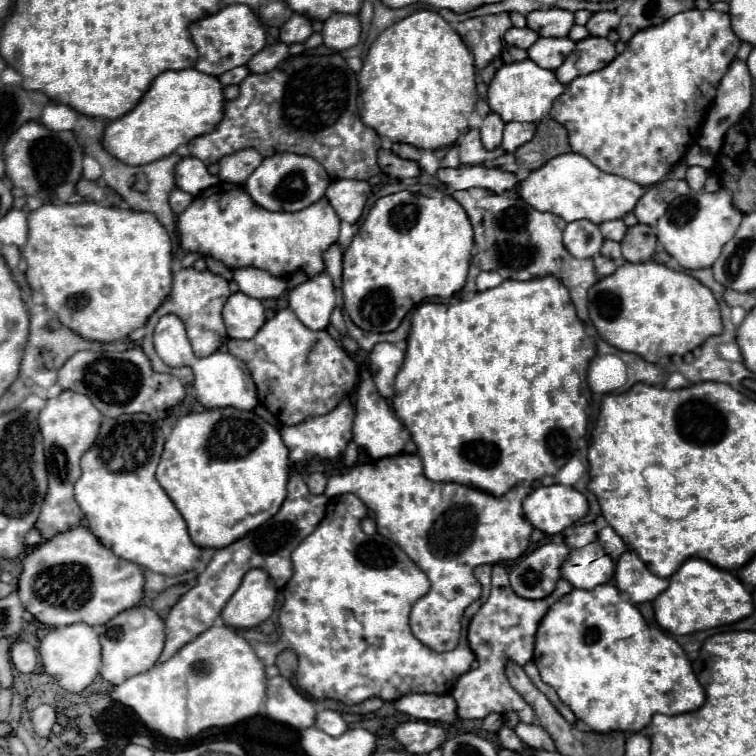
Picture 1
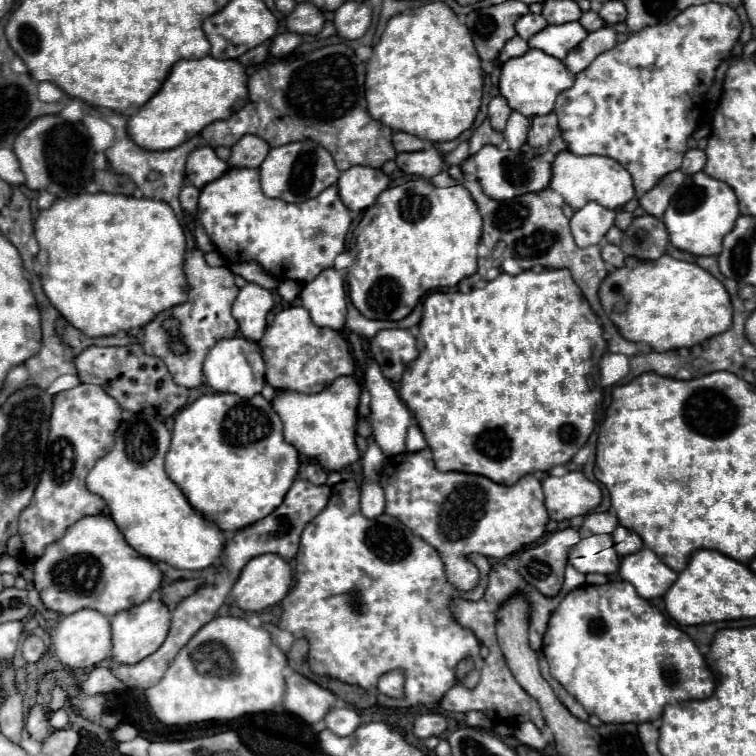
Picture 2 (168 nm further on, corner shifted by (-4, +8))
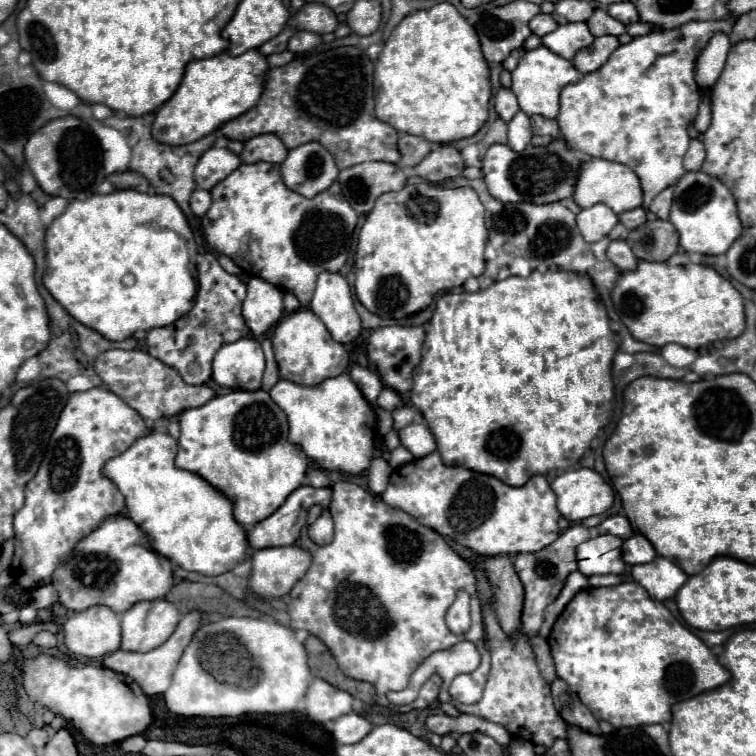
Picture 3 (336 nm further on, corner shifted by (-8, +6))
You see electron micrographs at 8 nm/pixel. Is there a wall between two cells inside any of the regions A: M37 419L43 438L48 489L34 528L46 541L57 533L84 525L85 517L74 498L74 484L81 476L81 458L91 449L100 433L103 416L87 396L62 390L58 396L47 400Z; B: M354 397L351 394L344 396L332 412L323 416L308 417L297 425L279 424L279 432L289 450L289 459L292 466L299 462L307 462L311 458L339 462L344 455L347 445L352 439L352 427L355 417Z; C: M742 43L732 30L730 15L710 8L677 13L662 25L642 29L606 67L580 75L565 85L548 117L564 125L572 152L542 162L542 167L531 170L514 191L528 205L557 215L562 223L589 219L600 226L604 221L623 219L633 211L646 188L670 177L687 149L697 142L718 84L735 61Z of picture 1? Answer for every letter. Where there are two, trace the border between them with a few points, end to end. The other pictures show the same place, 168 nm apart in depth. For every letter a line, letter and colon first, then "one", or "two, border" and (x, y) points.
A: one
B: one
C: two, border (572, 152), (582, 154), (606, 172), (612, 172), (633, 180), (645, 188)

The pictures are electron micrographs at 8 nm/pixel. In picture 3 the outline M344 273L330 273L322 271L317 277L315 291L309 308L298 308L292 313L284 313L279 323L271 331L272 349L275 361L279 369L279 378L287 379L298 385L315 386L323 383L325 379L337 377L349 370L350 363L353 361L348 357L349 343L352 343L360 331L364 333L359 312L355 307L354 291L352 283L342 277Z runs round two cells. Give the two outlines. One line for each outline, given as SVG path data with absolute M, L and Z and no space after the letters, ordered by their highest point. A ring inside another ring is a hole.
M322 271L317 277L309 309L321 319L332 338L350 347L360 331L364 333L359 312L355 307L352 283L342 277L344 273Z
M298 308L292 313L284 313L271 331L271 341L279 378L298 385L315 386L325 379L337 377L347 372L353 361L353 357L350 360L346 353L348 347L337 343L321 319L309 308Z

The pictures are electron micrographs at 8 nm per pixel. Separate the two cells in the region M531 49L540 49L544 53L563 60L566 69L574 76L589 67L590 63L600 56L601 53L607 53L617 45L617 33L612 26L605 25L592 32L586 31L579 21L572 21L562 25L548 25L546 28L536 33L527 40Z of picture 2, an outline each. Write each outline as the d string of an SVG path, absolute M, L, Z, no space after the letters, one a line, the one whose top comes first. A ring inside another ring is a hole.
M579 21L562 25L548 25L527 40L531 49L540 49L544 53L563 60L588 35L588 31Z
M605 25L600 29L588 32L578 46L576 46L563 59L566 69L574 76L589 67L590 63L600 56L607 53L617 45L617 33L612 26Z

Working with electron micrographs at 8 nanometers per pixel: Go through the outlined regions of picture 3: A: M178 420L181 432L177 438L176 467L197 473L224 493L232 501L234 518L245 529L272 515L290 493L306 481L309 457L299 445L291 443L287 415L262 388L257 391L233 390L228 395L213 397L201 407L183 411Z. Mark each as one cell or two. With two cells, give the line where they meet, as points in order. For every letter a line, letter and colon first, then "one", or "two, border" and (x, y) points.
A: one

